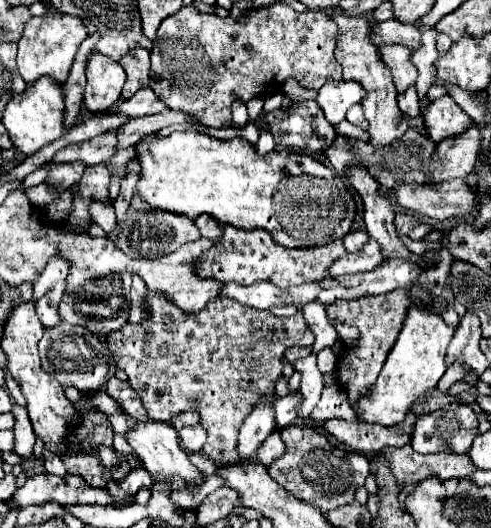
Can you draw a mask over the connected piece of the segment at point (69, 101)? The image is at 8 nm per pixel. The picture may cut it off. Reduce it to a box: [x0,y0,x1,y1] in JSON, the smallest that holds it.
[63,33,99,129]

